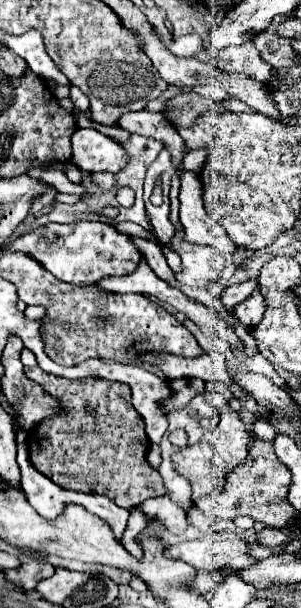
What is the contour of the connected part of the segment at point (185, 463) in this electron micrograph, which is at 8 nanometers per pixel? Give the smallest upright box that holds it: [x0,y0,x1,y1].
[172,393,250,501]

